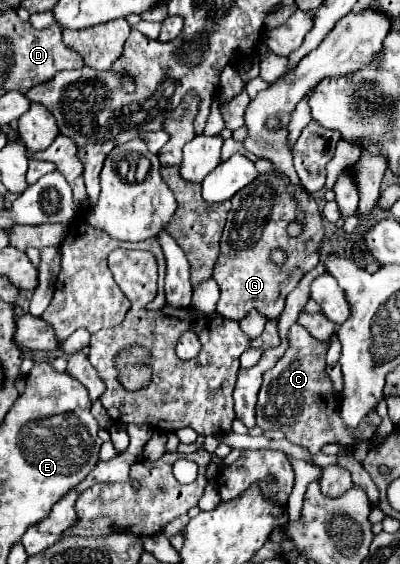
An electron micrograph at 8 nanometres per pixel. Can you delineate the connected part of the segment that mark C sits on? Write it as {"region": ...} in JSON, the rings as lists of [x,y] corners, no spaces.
{"region":[[[293,324],[289,330],[289,348],[283,358],[265,372],[263,386],[257,402],[257,426],[263,430],[281,430],[293,444],[305,446],[311,454],[319,452],[325,444],[337,442],[341,446],[353,446],[359,439],[369,440],[381,424],[377,412],[369,414],[354,430],[349,430],[341,420],[341,406],[333,392],[333,380],[325,372],[327,342],[313,338],[303,326]]]}

